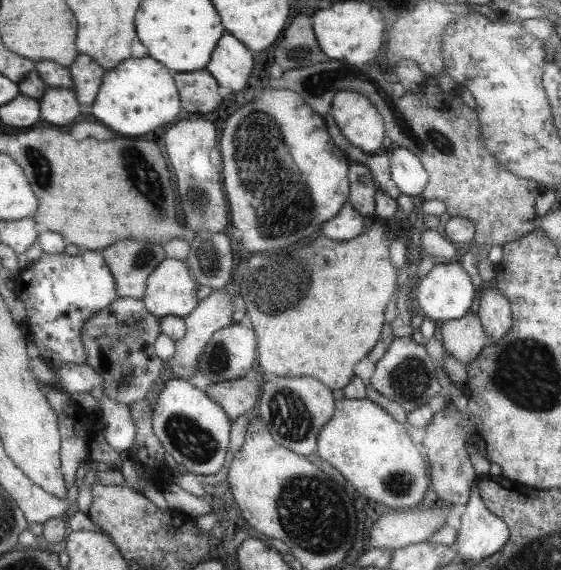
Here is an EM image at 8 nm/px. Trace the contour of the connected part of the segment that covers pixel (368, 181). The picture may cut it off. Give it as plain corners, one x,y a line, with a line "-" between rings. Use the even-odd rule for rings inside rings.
358,162
349,164
348,204
361,216
375,214
374,195
378,191
371,172

